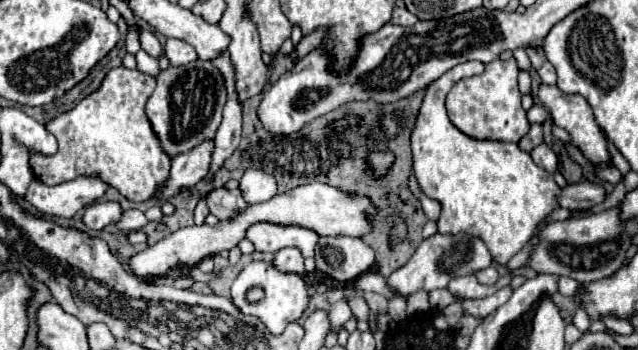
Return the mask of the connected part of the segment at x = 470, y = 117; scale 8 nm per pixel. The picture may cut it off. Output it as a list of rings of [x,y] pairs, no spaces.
[[[497,59],[485,65],[485,71],[481,75],[455,83],[447,95],[447,113],[451,123],[465,135],[475,139],[497,139],[517,143],[529,131],[529,121],[525,117],[525,109],[521,107],[517,73],[519,67],[513,59]]]

